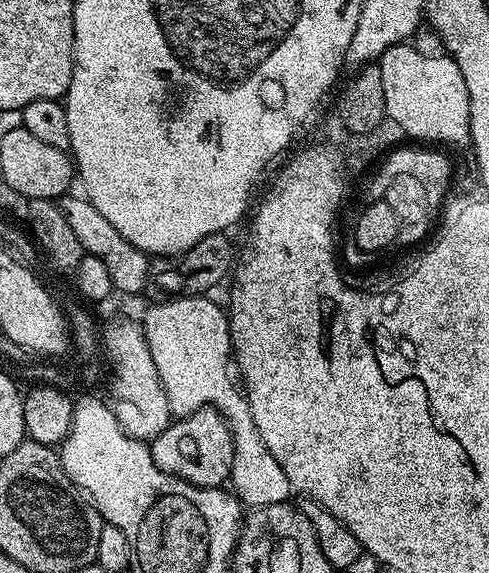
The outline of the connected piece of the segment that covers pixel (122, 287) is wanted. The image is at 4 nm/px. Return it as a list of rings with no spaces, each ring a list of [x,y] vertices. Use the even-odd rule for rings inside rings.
[[[68,194],[62,197],[61,207],[65,218],[69,220],[73,234],[77,234],[84,253],[93,258],[101,258],[101,263],[109,269],[111,287],[116,293],[124,292],[127,296],[135,296],[138,292],[142,293],[147,287],[149,275],[148,253],[133,246],[133,242],[125,242],[125,238],[121,238],[121,234],[117,234],[116,228],[97,211],[97,206],[93,206],[87,201],[86,195],[75,195]]]

